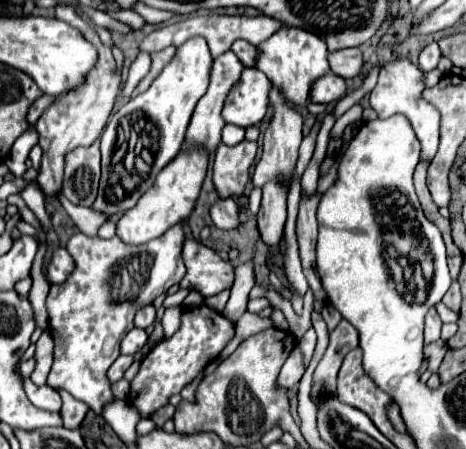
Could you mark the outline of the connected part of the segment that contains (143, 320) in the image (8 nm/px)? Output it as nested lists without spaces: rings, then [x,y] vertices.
[[[145,305],[145,307],[139,309],[137,315],[135,315],[135,327],[147,329],[149,325],[153,325],[153,321],[155,321],[155,307],[153,307],[153,305]]]

